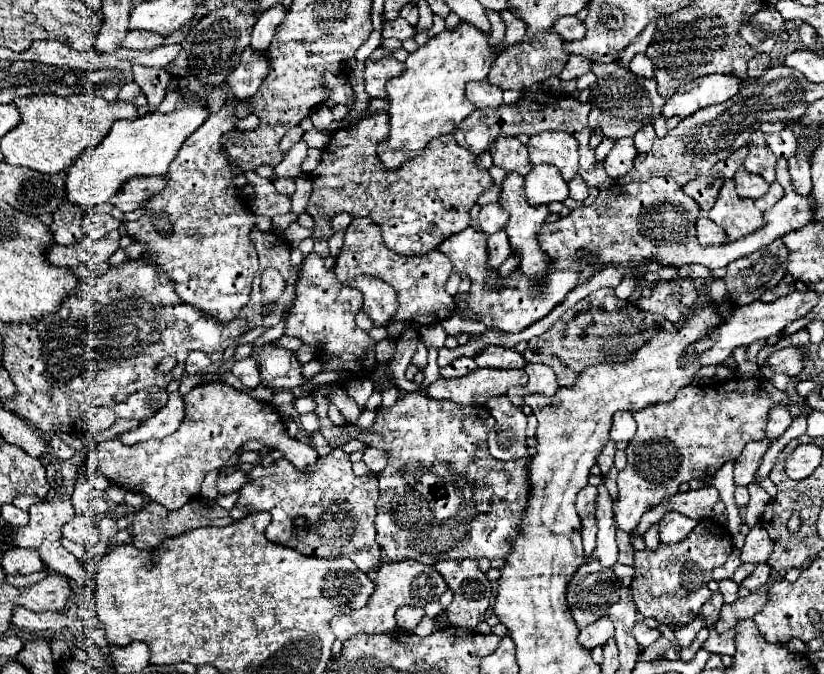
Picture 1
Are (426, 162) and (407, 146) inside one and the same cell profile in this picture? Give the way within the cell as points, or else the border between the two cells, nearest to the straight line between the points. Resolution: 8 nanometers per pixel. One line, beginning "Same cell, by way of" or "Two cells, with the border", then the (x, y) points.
Two cells, with the border (392, 170), (401, 168), (405, 161), (421, 154), (433, 139), (439, 137)

